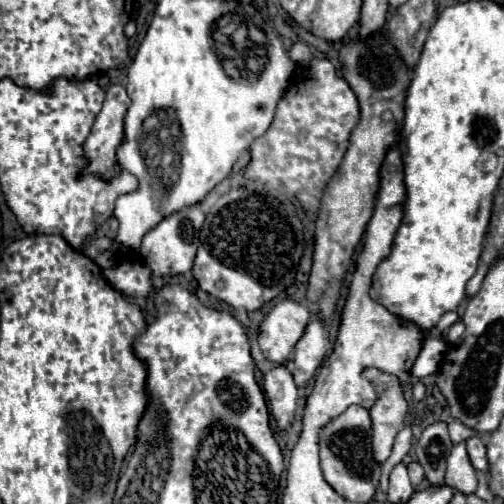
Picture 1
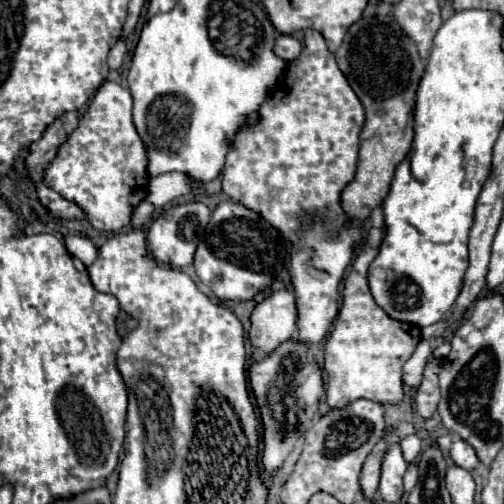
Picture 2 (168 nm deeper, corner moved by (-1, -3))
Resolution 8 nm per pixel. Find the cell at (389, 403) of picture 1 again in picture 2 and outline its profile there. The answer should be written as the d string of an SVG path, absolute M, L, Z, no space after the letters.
M382 439L374 449L372 453L368 455L364 467L362 467L362 475L360 475L360 485L362 485L362 493L372 499L376 497L376 491L378 491L378 481L380 481L380 467L382 467L382 459L384 459L384 453L388 449L388 443Z

